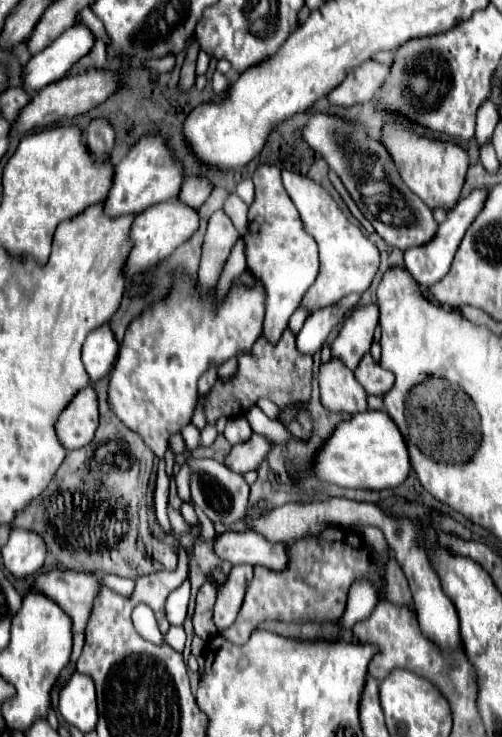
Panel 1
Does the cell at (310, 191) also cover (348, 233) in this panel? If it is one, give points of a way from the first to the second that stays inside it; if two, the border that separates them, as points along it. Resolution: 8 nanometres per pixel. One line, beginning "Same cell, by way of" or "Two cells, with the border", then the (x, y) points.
Same cell, by way of (322, 222)

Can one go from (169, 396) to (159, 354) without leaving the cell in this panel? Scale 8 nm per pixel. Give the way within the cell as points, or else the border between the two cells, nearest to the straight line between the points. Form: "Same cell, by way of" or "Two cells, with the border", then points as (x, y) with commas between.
Same cell, by way of (165, 375)

